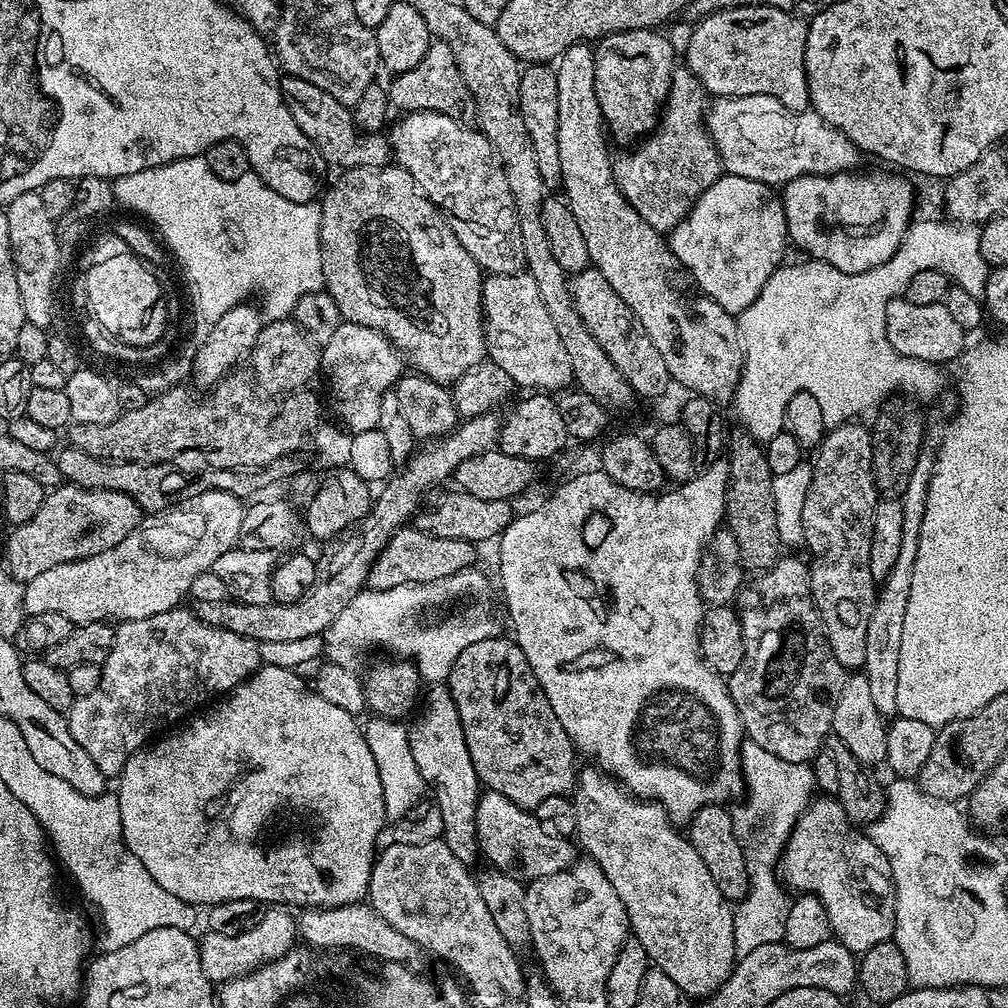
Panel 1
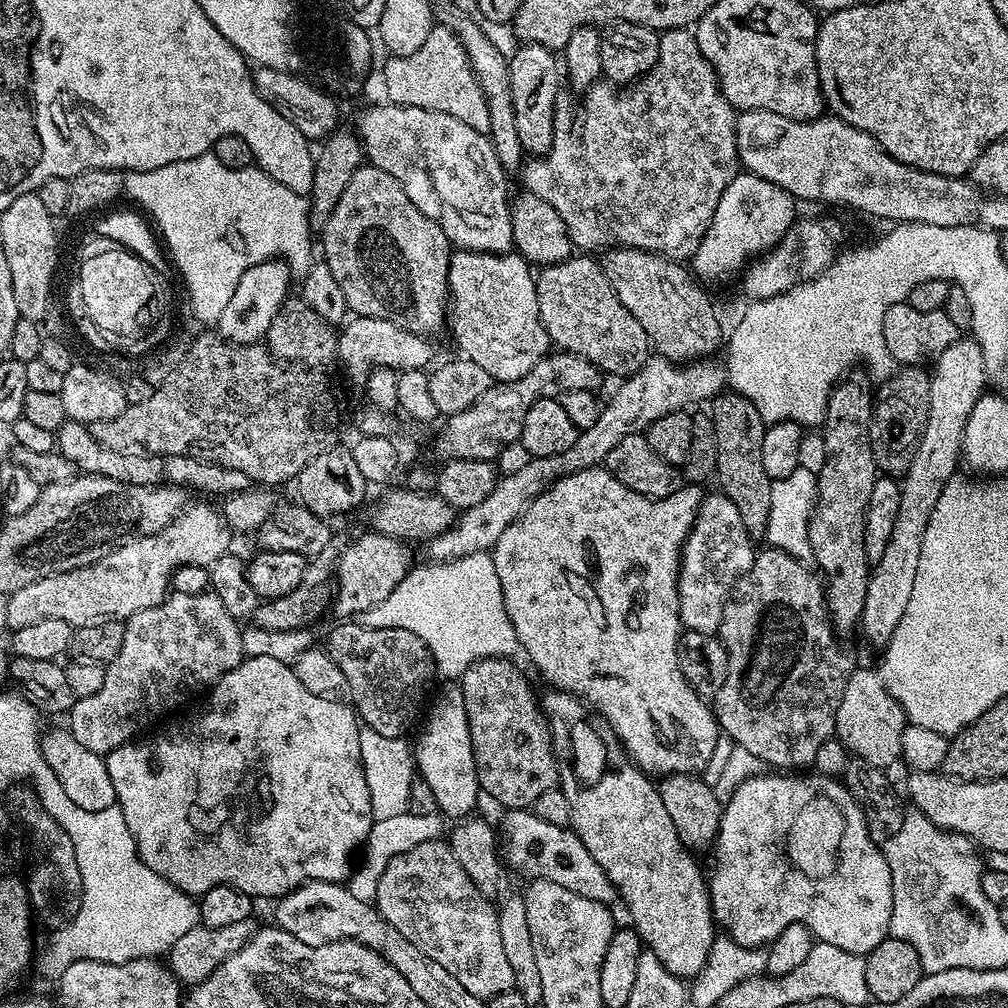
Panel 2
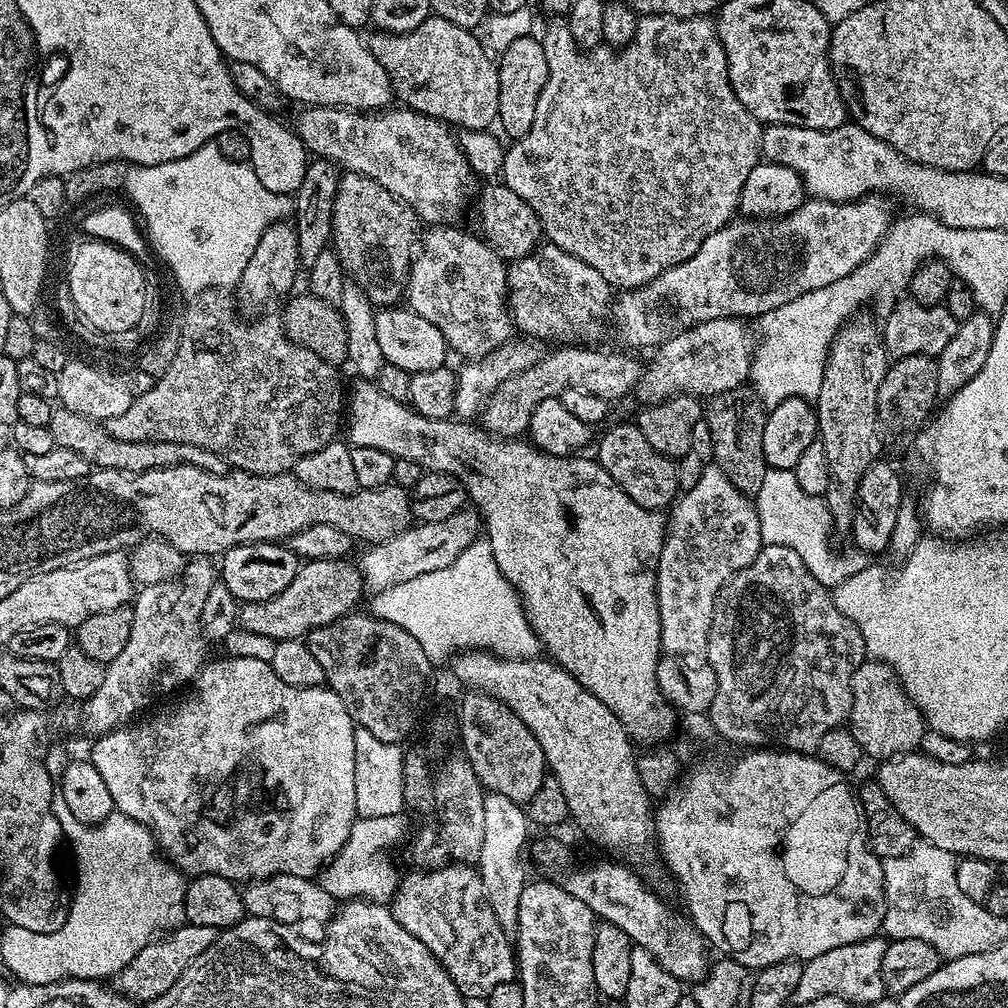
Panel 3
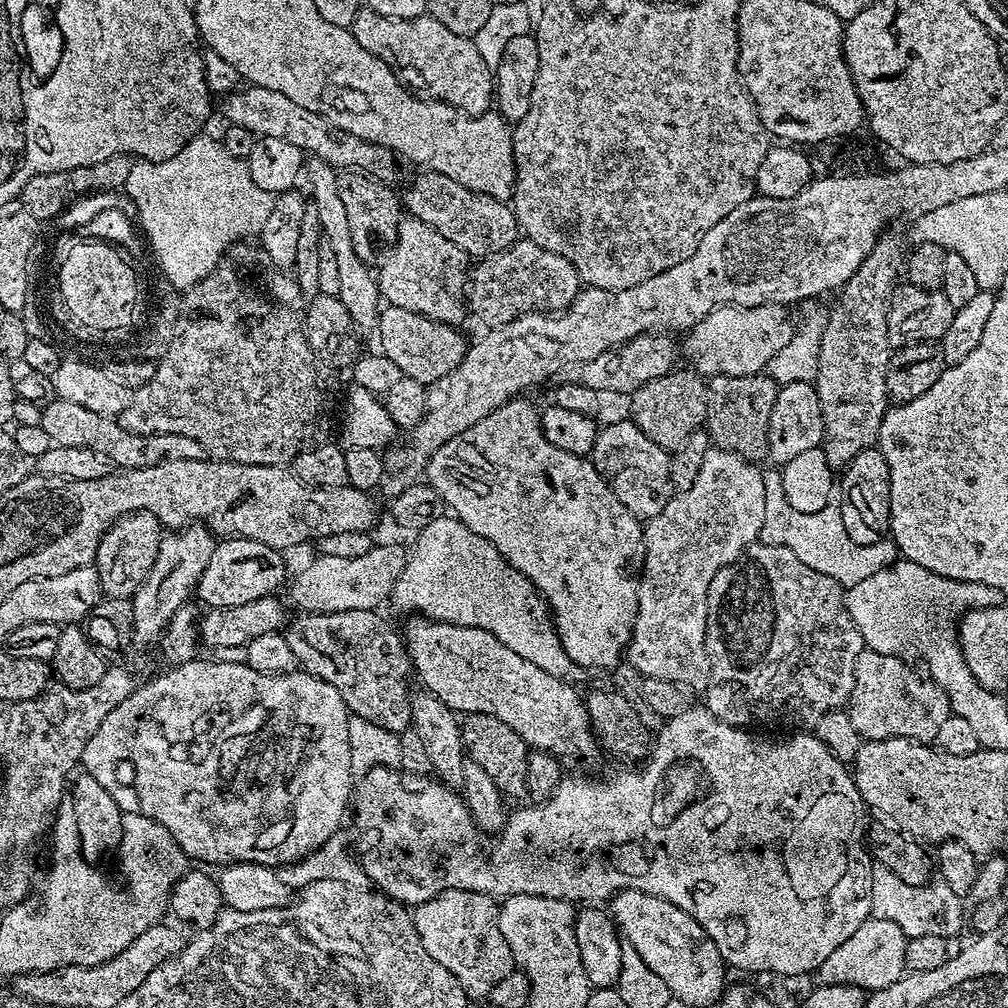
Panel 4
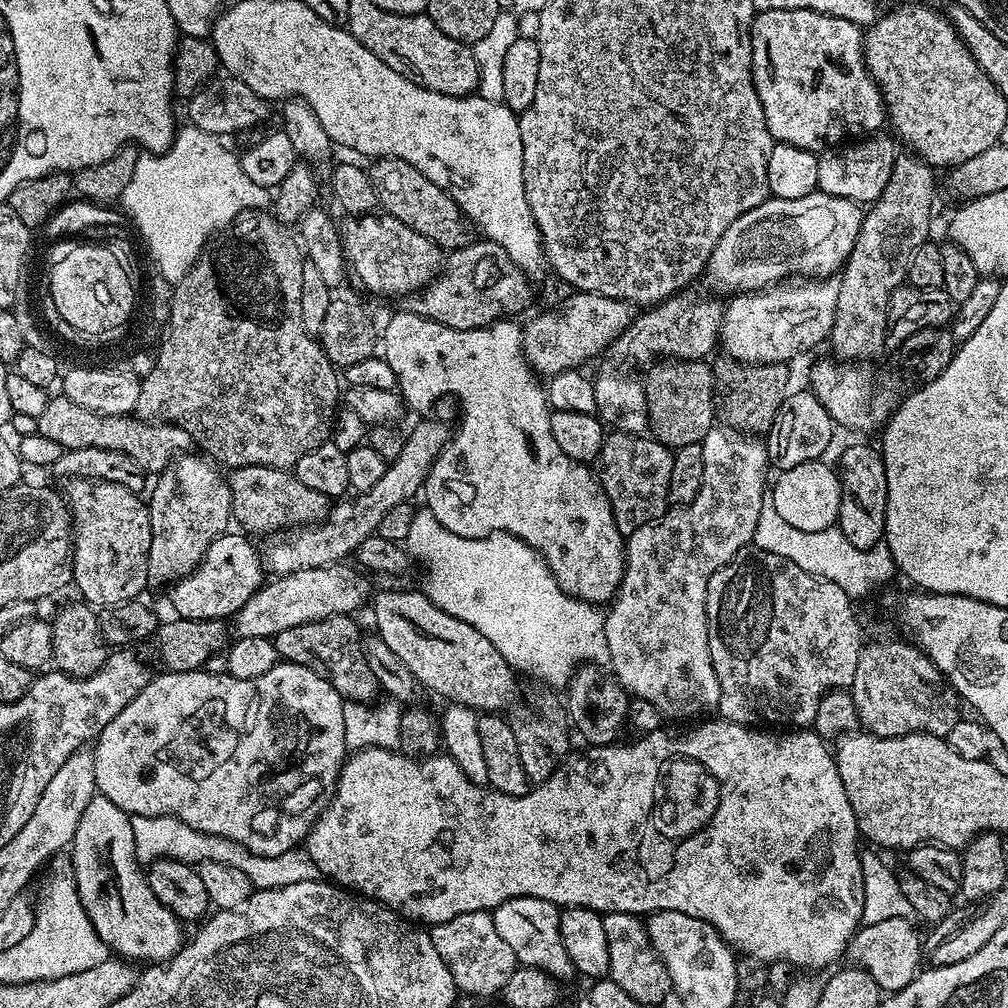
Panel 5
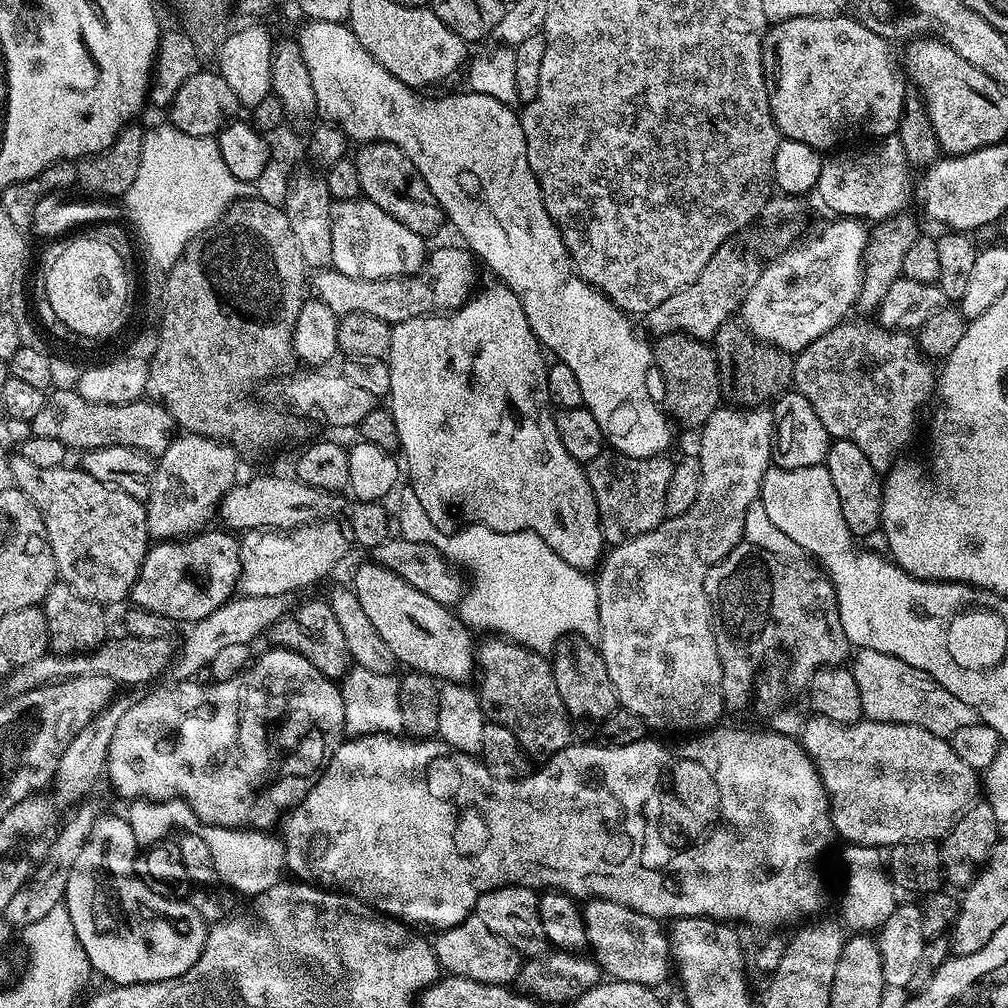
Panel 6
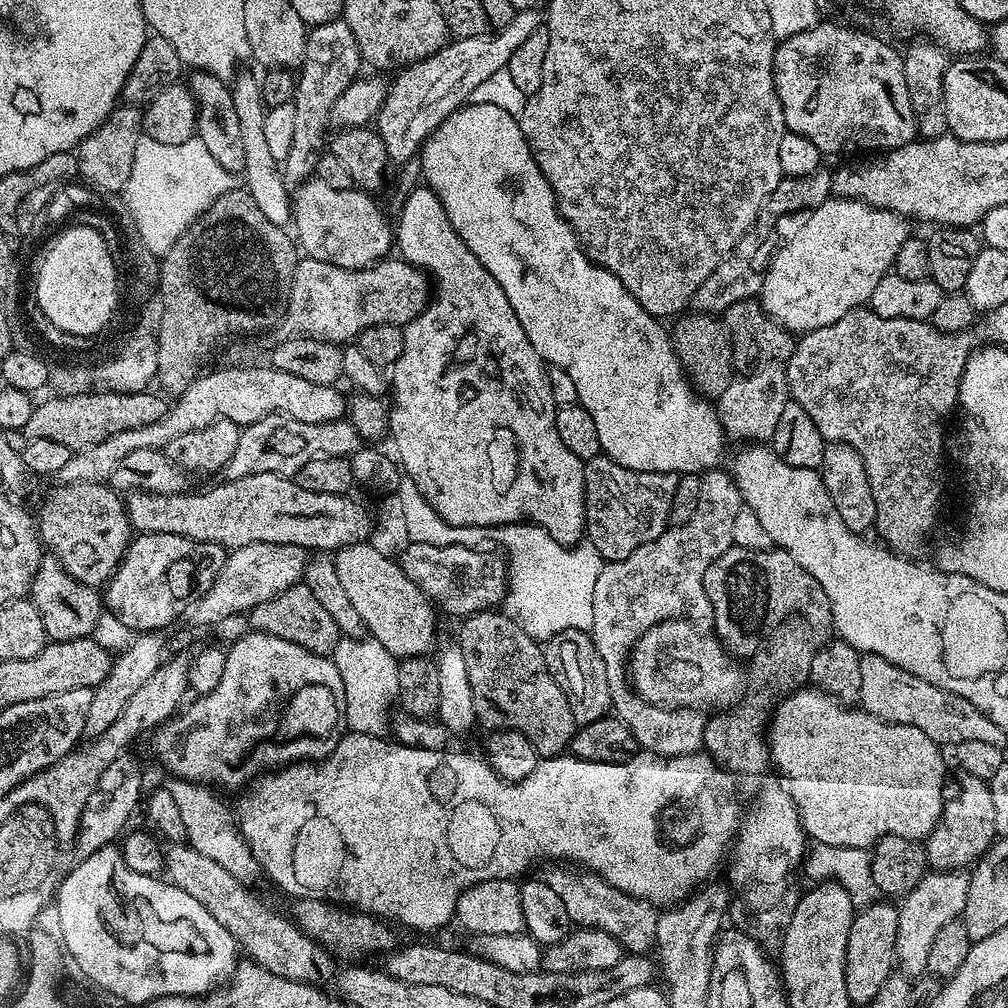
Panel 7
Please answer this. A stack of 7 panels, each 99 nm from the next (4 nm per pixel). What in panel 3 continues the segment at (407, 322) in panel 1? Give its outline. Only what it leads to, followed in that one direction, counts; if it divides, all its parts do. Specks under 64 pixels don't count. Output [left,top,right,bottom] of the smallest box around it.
[331,171,418,306]

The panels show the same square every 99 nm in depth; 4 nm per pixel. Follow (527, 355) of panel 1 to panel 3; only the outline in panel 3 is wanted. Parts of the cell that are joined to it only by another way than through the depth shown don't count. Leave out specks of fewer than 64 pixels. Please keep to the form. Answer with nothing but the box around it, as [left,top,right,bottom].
[406,226,514,358]

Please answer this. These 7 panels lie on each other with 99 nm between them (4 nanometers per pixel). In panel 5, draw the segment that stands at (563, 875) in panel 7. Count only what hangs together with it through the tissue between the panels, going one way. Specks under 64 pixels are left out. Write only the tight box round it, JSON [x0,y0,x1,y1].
[603,912,673,1006]

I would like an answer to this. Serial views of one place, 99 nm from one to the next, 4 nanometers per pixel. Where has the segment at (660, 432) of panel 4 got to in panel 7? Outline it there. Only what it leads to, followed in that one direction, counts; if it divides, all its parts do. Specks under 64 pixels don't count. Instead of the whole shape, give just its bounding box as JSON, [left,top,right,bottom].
[670,310,734,401]

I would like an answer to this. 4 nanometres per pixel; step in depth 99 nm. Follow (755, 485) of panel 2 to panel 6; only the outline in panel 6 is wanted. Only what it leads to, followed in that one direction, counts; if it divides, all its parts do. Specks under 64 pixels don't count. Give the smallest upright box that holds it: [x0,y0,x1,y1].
[714,322,793,406]

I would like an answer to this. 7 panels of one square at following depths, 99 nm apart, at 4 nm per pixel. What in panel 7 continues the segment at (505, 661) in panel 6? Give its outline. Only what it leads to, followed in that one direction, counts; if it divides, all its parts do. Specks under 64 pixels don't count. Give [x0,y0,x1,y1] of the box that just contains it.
[458,610,578,758]

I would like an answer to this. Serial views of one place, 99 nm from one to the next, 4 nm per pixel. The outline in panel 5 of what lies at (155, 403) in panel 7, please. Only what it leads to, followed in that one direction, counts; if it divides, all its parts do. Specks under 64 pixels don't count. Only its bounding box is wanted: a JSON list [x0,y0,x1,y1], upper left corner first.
[36,394,194,474]

